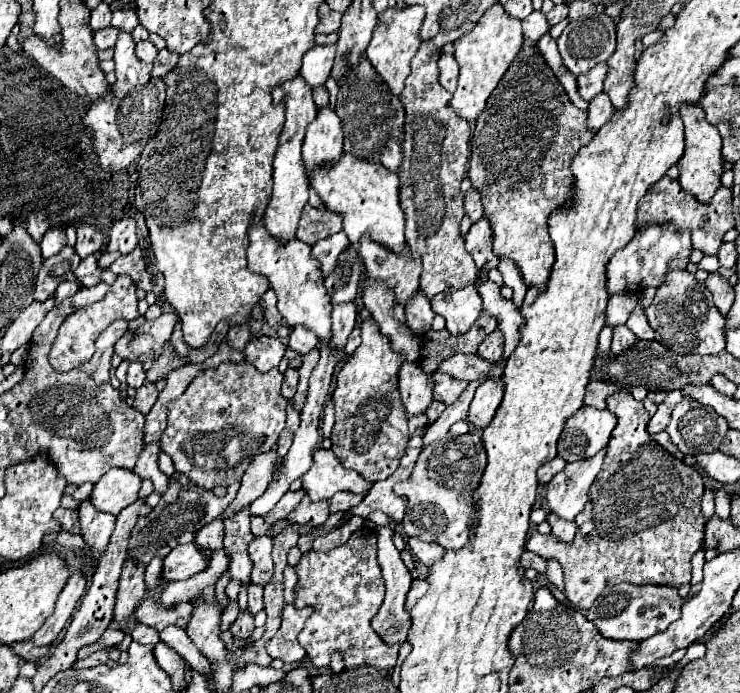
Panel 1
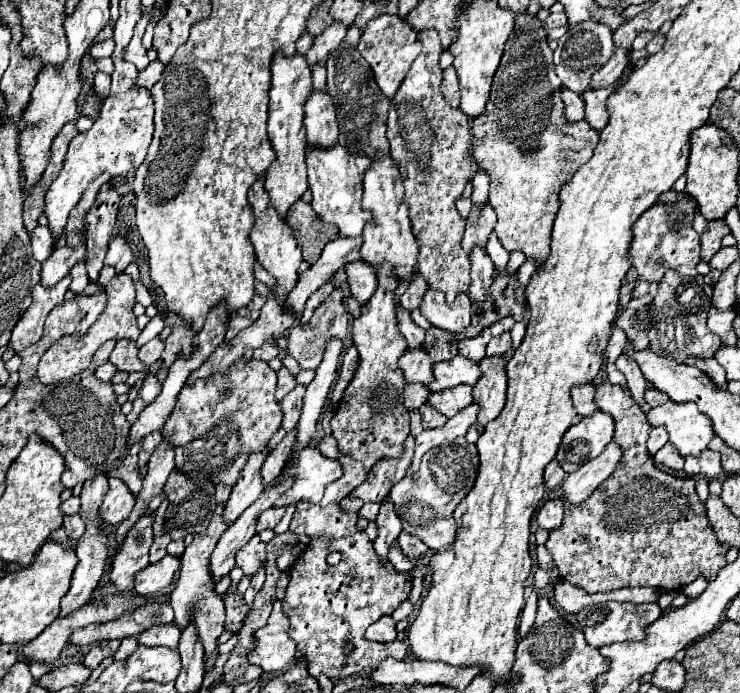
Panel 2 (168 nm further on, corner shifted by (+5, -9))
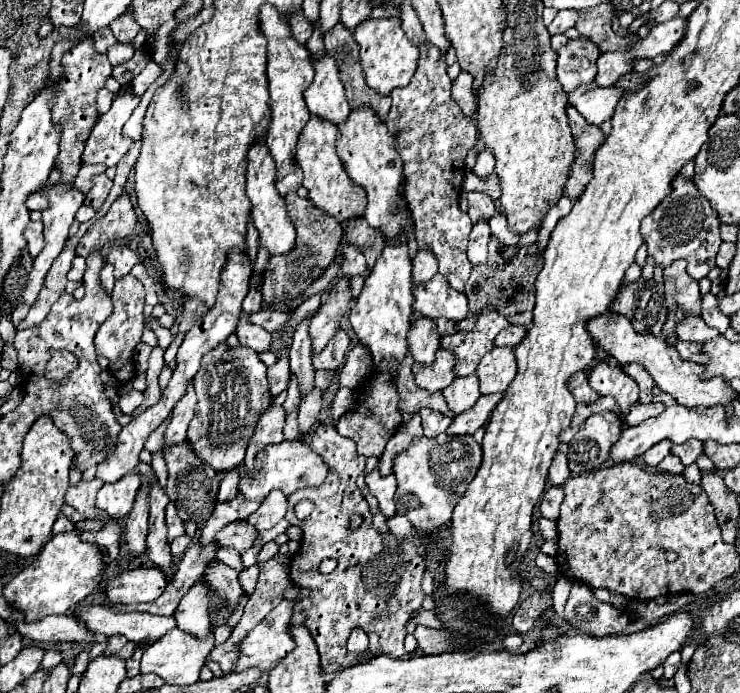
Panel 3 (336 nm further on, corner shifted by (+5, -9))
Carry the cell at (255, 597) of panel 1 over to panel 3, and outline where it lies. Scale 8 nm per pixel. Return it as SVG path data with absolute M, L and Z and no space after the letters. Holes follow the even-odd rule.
M275 541L265 543L265 545L261 547L261 553L259 553L259 567L263 567L263 563L265 563L265 561L269 561L277 551L279 551L279 545L277 545Z

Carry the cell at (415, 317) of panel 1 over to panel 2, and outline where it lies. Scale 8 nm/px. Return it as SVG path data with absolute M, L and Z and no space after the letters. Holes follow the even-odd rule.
M415 277L407 287L407 291L401 295L401 307L413 313L415 309L421 307L425 293L427 293L427 283L423 281L423 277Z

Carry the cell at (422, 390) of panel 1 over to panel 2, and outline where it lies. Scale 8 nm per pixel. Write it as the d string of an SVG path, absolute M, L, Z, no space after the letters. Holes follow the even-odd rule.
M407 349L405 355L399 359L399 369L403 371L407 383L429 385L433 379L431 359L423 349Z

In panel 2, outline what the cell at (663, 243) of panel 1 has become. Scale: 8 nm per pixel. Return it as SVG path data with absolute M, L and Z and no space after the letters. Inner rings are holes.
M687 197L671 205L653 205L633 225L633 241L629 247L631 265L637 269L637 281L659 283L669 269L675 269L683 277L695 277L695 265L699 263L699 235L691 229L691 217L697 203Z

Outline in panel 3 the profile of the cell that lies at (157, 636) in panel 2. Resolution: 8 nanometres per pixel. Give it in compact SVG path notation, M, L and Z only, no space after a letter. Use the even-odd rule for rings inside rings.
M83 605L79 613L75 613L75 619L95 635L103 635L103 637L125 635L137 645L145 641L155 643L169 629L175 627L173 617L149 615L139 611L119 613L119 611L107 609L105 605Z

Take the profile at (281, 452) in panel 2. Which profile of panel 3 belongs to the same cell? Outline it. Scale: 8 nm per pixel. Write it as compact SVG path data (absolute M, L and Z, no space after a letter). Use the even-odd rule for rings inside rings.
M315 387L313 391L309 391L309 393L301 399L301 403L299 403L299 417L297 417L301 433L311 431L313 425L317 423L317 415L319 415L321 405L323 405L321 401L323 401L323 391L317 389L317 387Z

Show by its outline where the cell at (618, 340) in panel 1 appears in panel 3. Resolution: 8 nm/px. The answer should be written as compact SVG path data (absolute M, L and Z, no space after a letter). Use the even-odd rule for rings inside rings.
M635 363L627 365L625 371L627 371L627 373L637 381L637 385L639 385L639 401L641 401L641 403L651 403L651 399L653 399L653 387L655 387L651 375L649 375L641 365L635 365Z

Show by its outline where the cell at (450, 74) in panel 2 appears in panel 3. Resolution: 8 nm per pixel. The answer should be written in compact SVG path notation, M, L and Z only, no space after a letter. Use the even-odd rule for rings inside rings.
M461 71L461 75L453 81L453 99L459 103L463 113L469 117L477 111L477 101L473 93L473 77L467 71Z

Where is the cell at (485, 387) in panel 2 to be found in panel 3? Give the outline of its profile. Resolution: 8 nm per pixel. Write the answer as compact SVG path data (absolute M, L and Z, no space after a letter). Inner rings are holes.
M495 347L491 353L487 353L487 357L483 357L479 363L477 375L483 395L505 391L517 375L513 347Z

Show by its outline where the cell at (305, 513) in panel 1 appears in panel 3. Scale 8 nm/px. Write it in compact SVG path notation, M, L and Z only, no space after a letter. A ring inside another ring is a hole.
M321 423L311 433L311 449L321 455L329 467L329 475L319 487L305 487L289 495L287 519L303 529L299 551L289 565L289 577L297 587L311 589L309 597L295 605L291 621L311 631L321 655L321 669L327 675L361 661L361 657L351 657L345 647L355 627L361 627L369 637L369 657L403 657L407 623L425 599L421 589L421 579L427 569L425 561L411 541L391 533L379 533L373 527L371 509L355 485L355 479L365 471L365 457L357 455L355 441L341 437L335 423ZM301 499L309 499L315 505L305 521L293 515ZM353 513L361 513L365 519L357 531L349 531L349 517ZM327 557L337 559L339 565L333 573L321 575L319 563Z

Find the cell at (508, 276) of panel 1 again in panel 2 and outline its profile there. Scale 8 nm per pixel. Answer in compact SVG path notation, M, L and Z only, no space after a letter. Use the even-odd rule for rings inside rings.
M495 233L491 235L491 241L487 243L487 253L489 253L495 269L503 269L507 265L507 261L509 261L509 253L499 245L499 239L495 237Z

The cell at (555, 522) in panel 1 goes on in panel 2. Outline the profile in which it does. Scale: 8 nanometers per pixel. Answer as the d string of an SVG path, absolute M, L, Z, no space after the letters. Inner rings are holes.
M559 499L555 501L547 501L539 515L537 515L537 521L539 521L539 527L547 529L547 531L553 531L553 529L559 529L561 521L563 521L563 503Z

